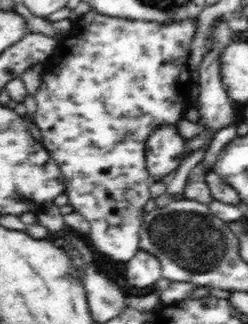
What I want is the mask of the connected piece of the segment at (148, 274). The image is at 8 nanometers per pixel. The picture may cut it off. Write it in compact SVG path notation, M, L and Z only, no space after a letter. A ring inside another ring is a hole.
M139 250L137 256L125 264L125 280L134 288L145 288L149 291L162 277L161 264L150 253Z

